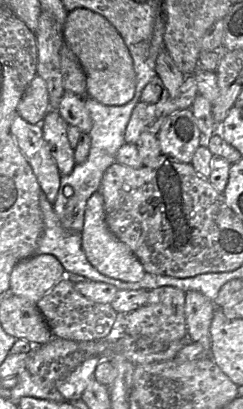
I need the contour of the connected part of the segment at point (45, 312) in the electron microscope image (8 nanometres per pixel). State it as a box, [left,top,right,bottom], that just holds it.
[37,277,118,342]

